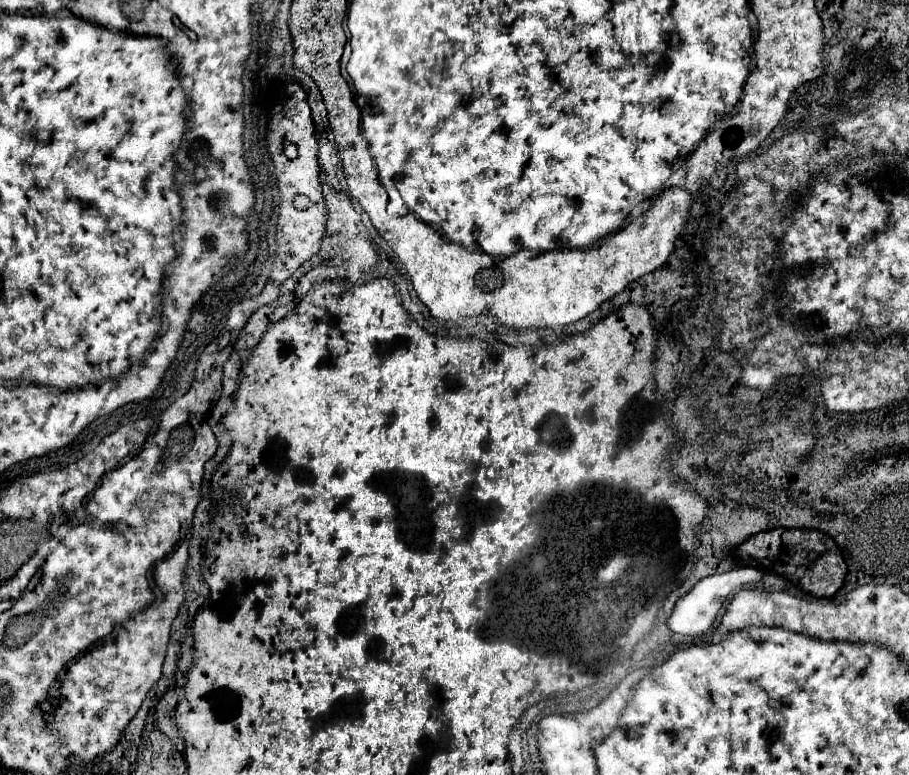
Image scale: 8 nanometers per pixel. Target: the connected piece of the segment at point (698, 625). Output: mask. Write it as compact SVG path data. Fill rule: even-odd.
M738 567L738 569L726 571L726 573L720 573L720 575L704 577L704 579L700 579L686 595L682 595L682 597L676 601L674 611L672 611L672 615L668 617L666 625L670 627L672 633L680 633L680 635L692 635L692 637L694 637L694 635L706 633L706 631L712 627L712 623L714 623L714 619L716 619L720 607L724 605L724 601L726 601L728 597L732 597L732 595L734 595L738 589L742 589L744 585L758 585L760 579L762 579L762 573L760 573L758 569L754 569L754 567Z

